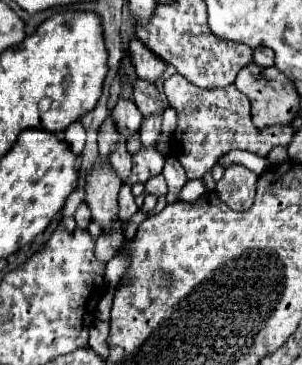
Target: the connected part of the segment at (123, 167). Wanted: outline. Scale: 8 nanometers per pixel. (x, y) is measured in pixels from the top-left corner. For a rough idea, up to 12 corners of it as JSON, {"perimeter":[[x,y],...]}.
{"perimeter":[[120,137],[110,165],[126,183],[132,157],[126,151],[126,139]]}

